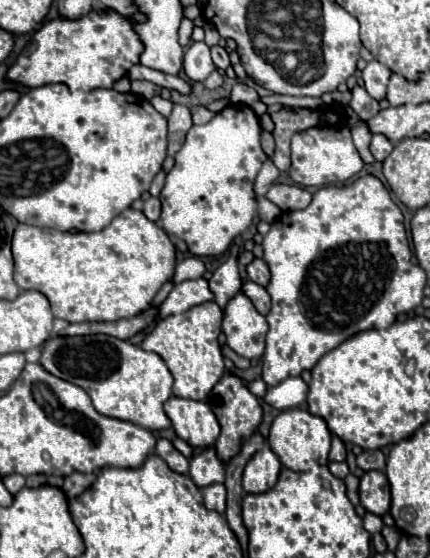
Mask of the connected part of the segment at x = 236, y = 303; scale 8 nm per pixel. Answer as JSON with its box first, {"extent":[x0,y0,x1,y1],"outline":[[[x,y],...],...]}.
{"extent":[222,290,268,360],"outline":[[[238,290],[224,308],[222,332],[226,334],[228,346],[236,354],[248,360],[260,358],[264,354],[264,338],[268,332],[266,318],[254,308],[242,290]]]}

